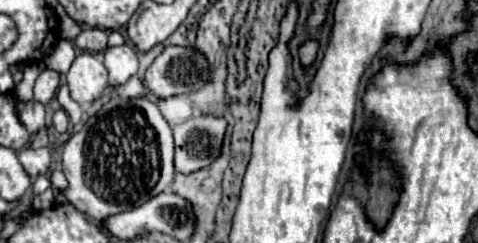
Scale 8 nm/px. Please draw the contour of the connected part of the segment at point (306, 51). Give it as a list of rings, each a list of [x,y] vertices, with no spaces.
[[[314,40],[306,42],[302,48],[300,48],[300,60],[304,66],[310,66],[312,60],[316,58],[316,50],[318,50],[318,44]]]

